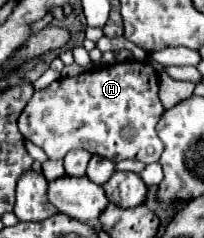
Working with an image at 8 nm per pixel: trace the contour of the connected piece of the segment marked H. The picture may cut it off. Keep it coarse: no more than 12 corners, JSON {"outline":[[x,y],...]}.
{"outline":[[131,59],[61,77],[19,131],[49,159],[155,163],[157,71]]}

